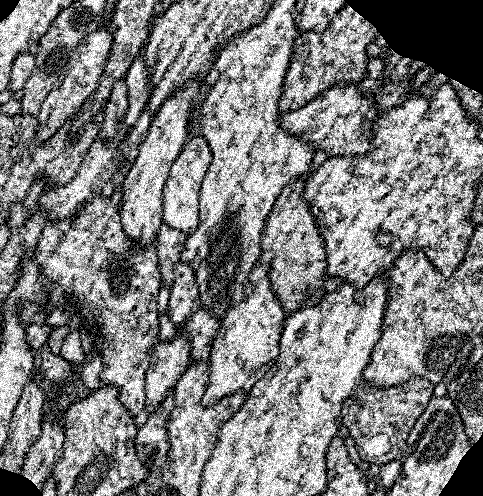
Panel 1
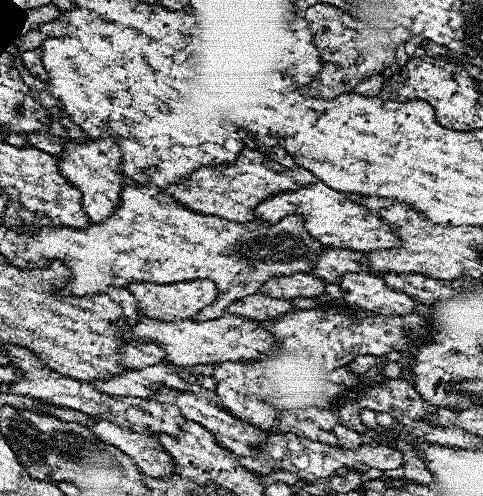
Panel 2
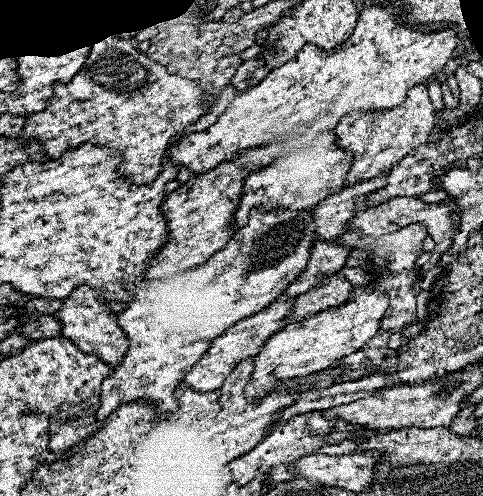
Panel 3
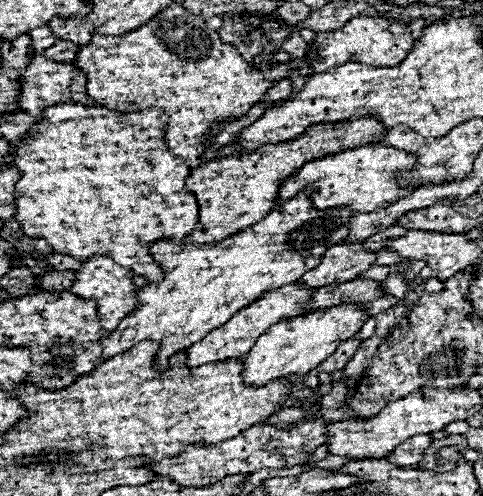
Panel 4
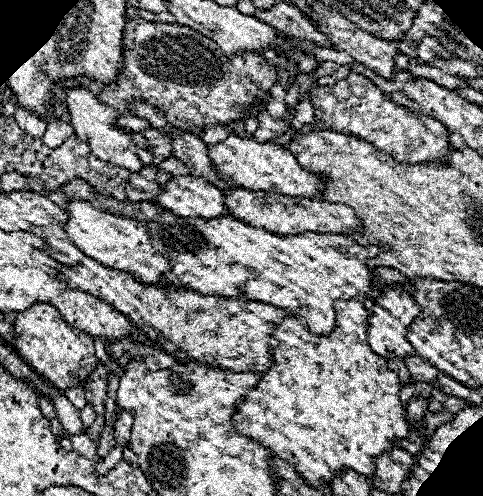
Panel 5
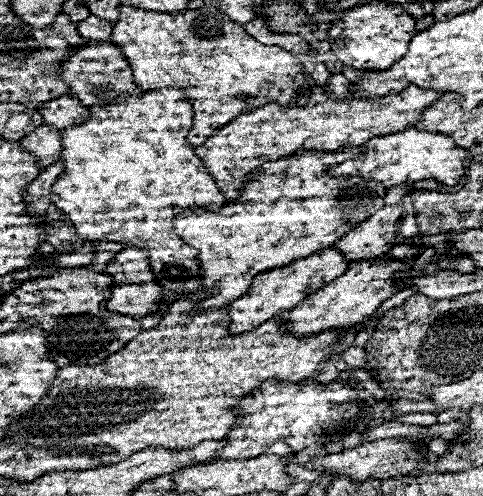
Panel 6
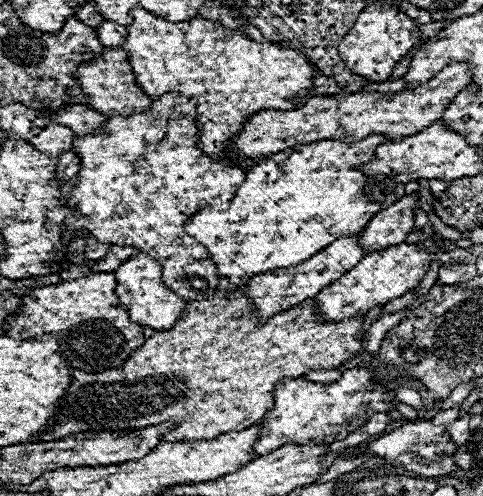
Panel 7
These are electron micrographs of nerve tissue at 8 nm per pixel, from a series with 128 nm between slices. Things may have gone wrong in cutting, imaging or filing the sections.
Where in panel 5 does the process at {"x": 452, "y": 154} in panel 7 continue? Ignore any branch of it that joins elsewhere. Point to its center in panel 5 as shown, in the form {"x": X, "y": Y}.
{"x": 112, "y": 240}

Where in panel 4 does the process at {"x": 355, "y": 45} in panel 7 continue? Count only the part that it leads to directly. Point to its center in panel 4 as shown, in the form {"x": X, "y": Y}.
{"x": 376, "y": 41}

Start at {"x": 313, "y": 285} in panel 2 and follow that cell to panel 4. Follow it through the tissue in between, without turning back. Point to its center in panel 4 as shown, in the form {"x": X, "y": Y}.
{"x": 348, "y": 260}

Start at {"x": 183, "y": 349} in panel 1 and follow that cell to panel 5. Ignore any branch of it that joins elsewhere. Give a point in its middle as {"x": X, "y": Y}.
{"x": 95, "y": 123}

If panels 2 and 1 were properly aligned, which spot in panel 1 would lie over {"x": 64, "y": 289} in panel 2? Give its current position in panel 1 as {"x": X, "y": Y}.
{"x": 208, "y": 85}

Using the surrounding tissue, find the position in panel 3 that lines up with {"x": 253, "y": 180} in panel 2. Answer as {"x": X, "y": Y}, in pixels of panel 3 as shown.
{"x": 187, "y": 221}

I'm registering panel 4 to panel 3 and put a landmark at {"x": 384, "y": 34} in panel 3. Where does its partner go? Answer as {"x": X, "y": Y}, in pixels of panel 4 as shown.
{"x": 439, "y": 69}

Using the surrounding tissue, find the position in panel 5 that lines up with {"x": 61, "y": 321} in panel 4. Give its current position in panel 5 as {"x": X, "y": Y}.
{"x": 450, "y": 348}

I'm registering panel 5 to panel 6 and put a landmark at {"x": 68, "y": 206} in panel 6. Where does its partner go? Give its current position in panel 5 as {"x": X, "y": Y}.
{"x": 390, "y": 404}

